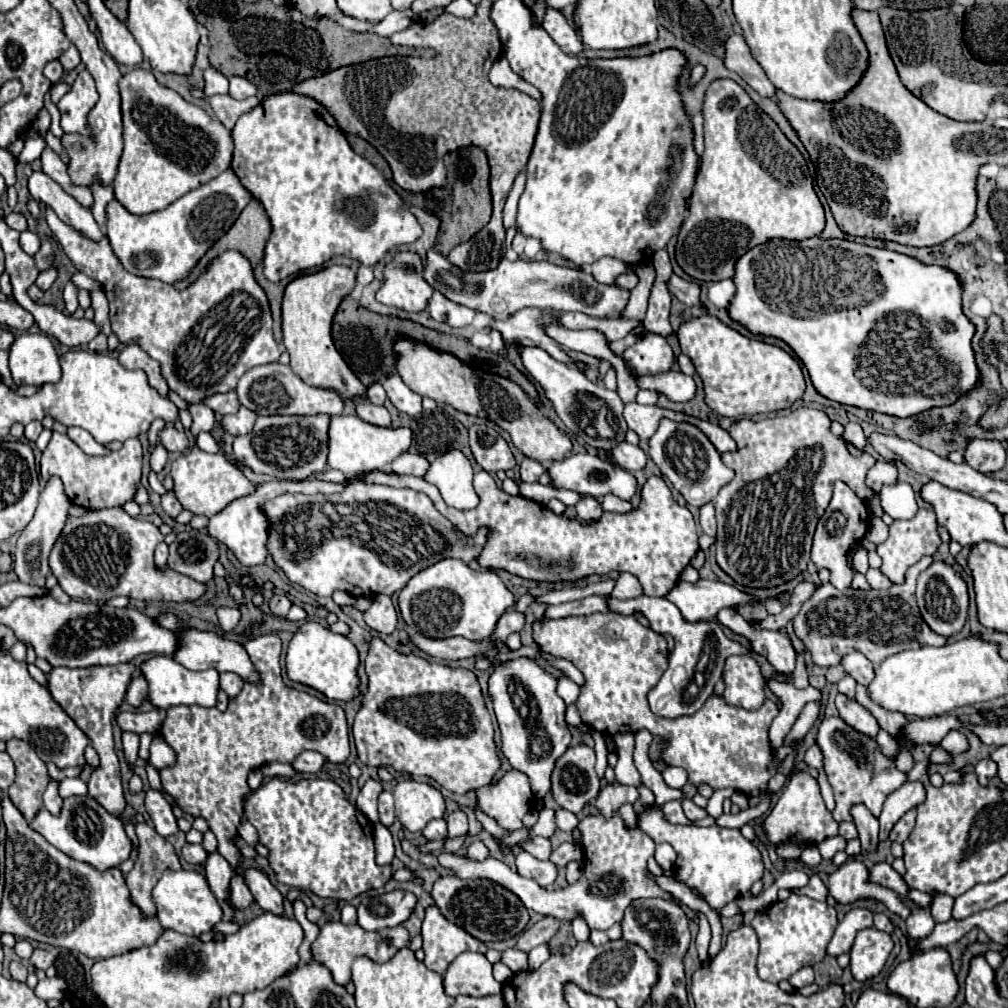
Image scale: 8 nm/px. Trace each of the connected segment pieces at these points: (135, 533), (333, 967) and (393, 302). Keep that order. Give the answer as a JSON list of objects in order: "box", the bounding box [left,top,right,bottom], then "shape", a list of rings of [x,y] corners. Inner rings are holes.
[{"box":[50,508,206,602],"shape":[[[122,508],[88,512],[82,518],[68,518],[50,554],[50,568],[64,592],[74,600],[104,602],[114,596],[134,600],[188,602],[206,594],[206,584],[190,580],[170,568],[160,572],[154,566],[154,548],[164,536],[148,520],[132,518]]]},{"box":[312,922,410,986],"shape":[[[326,922],[326,926],[320,930],[320,936],[312,942],[312,956],[332,972],[336,984],[344,986],[350,982],[350,966],[356,956],[368,956],[374,962],[388,962],[396,956],[398,950],[406,948],[408,942],[410,942],[410,934],[402,924],[398,924],[394,928],[366,932],[358,924],[346,926],[342,922]]]},{"box":[376,252,434,312],"shape":[[[396,252],[384,256],[384,282],[376,300],[408,312],[426,310],[434,288],[424,280],[424,262],[416,252]]]}]

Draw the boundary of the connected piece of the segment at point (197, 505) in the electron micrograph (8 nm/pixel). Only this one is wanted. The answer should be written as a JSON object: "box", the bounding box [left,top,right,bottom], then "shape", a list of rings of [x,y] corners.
{"box":[170,444,256,516],"shape":[[[194,444],[192,448],[188,448],[188,452],[184,452],[180,458],[176,458],[172,462],[172,470],[170,470],[172,478],[174,478],[174,492],[176,498],[180,500],[180,504],[184,508],[188,508],[194,514],[204,514],[204,516],[214,516],[220,510],[224,510],[232,500],[248,496],[256,490],[256,486],[244,476],[242,470],[238,470],[228,458],[224,448],[220,446],[216,454],[208,454],[204,450],[198,448],[198,444]]]}

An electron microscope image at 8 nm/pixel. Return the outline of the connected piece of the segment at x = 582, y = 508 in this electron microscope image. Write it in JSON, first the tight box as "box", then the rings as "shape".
{"box":[576,496,602,522],"shape":[[[582,496],[580,502],[576,504],[576,512],[578,512],[578,516],[580,516],[582,520],[594,522],[594,520],[598,520],[598,518],[602,516],[602,506],[600,506],[600,502],[598,502],[596,498],[592,498],[592,496]]]}

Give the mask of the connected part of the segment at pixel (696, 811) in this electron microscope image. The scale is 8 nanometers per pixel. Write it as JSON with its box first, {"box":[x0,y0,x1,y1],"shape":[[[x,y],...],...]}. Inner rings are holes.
{"box":[682,798,708,820],"shape":[[[684,798],[684,800],[682,800],[682,808],[684,808],[684,814],[686,814],[686,818],[688,818],[688,820],[702,820],[702,818],[706,818],[706,816],[708,816],[704,808],[696,806],[696,804],[694,804],[692,800],[688,800],[688,798]]]}

